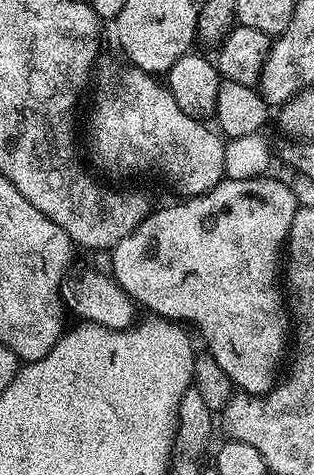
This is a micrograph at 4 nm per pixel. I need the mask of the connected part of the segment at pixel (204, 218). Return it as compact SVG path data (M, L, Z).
M271 175L245 179L224 179L217 187L213 187L207 193L202 193L200 197L187 197L180 205L167 205L164 209L156 208L148 213L147 218L128 237L121 239L121 243L117 243L115 248L110 250L109 257L111 257L112 269L110 272L113 274L115 282L123 288L136 306L142 307L144 305L147 311L150 311L154 316L166 317L169 321L186 323L188 326L196 325L200 335L207 340L206 352L211 353L213 359L217 359L221 371L225 371L225 375L229 375L232 386L252 395L268 393L276 384L275 372L278 371L279 364L283 361L283 352L286 349L288 352L289 349L289 309L285 304L284 290L283 293L279 290L279 281L281 285L279 252L281 254L284 252L291 236L291 224L296 208L294 191L285 182L274 181Z

